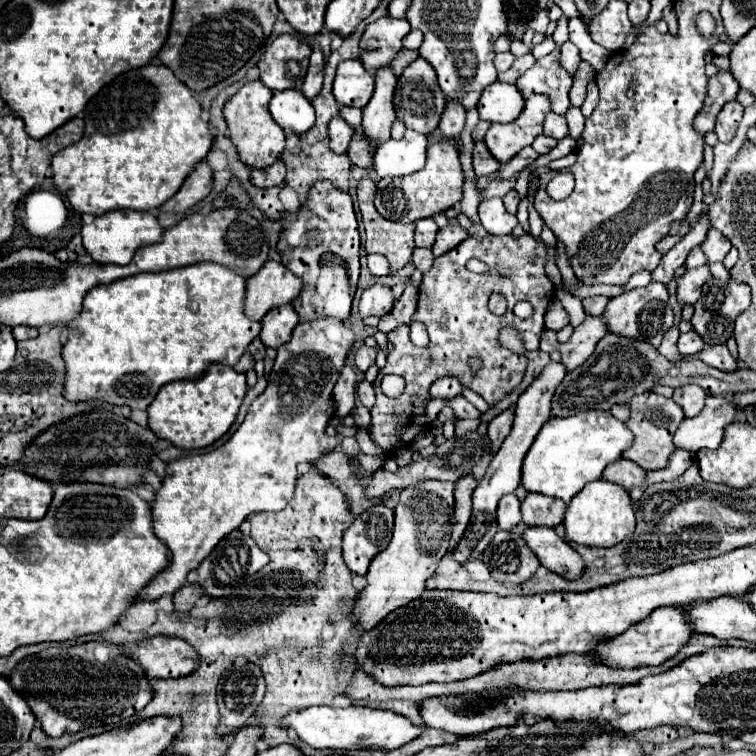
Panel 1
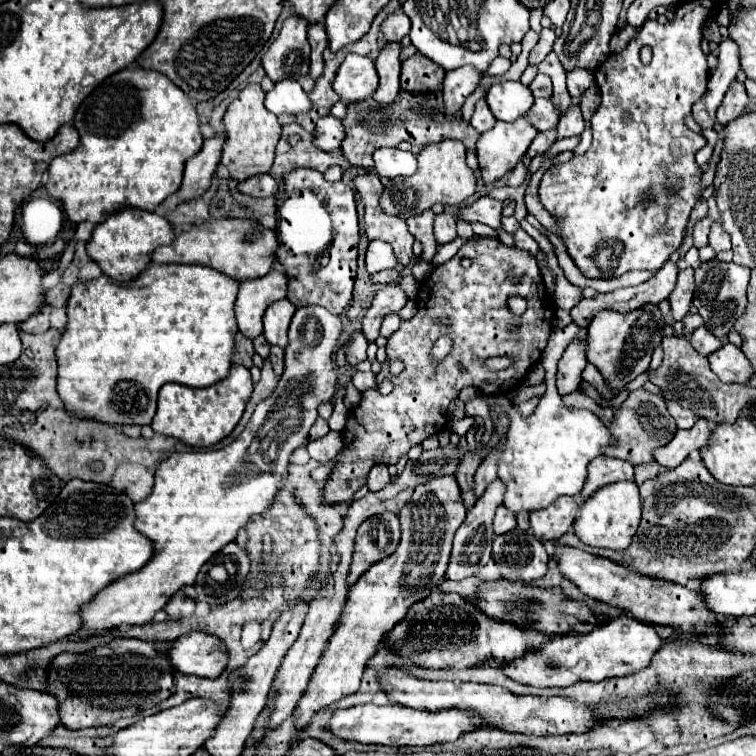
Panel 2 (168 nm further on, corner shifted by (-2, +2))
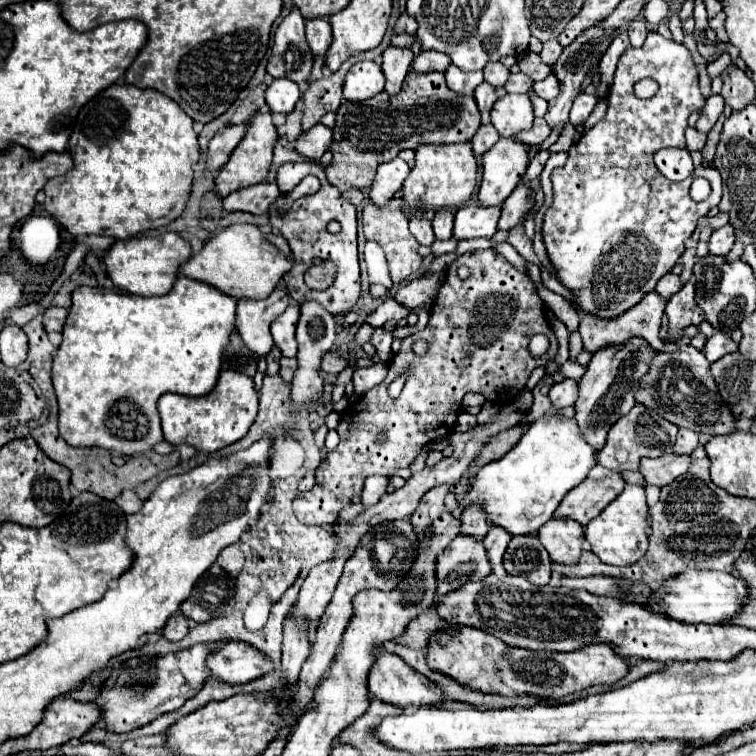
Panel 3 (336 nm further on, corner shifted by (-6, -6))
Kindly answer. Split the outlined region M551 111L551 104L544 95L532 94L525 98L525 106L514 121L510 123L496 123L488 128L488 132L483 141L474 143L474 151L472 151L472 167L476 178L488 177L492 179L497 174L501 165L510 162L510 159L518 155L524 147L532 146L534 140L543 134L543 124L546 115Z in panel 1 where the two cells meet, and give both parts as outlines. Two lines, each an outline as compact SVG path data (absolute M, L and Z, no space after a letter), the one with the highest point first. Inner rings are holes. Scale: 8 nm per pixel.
M532 94L525 98L524 109L517 119L510 123L492 124L483 139L491 157L505 165L524 147L532 146L534 140L543 134L544 120L549 111L549 99Z
M476 141L473 148L472 167L474 173L476 173L476 178L485 176L492 179L497 174L501 164L494 157L491 157L483 141Z

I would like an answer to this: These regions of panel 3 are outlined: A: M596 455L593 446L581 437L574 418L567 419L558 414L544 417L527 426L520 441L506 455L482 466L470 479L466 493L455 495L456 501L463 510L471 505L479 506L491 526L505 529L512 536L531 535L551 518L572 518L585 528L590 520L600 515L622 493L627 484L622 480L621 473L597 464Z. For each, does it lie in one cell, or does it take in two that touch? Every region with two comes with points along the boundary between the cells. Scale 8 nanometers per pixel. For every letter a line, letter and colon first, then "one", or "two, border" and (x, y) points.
A: two, border (596, 463), (583, 479), (561, 499), (553, 511), (553, 517)

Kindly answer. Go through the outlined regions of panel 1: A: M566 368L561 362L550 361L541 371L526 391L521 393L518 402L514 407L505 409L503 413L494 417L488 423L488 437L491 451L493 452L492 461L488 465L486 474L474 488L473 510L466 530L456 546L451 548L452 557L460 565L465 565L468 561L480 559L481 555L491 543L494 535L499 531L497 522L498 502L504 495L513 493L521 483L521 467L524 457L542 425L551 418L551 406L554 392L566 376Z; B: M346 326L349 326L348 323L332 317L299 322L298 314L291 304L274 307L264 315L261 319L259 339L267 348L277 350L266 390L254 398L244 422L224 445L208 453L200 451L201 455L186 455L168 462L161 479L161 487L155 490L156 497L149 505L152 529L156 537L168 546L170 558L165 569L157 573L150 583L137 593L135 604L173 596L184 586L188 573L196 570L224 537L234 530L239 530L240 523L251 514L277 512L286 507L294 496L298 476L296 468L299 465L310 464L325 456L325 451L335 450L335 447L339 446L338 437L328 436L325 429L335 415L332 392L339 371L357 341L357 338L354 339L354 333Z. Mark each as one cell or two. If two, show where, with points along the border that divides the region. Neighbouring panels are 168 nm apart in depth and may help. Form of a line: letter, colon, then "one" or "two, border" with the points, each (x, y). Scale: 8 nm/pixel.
A: two, border (514, 407), (511, 428), (498, 450), (493, 454)
B: two, border (299, 322), (291, 331), (290, 338), (276, 349)

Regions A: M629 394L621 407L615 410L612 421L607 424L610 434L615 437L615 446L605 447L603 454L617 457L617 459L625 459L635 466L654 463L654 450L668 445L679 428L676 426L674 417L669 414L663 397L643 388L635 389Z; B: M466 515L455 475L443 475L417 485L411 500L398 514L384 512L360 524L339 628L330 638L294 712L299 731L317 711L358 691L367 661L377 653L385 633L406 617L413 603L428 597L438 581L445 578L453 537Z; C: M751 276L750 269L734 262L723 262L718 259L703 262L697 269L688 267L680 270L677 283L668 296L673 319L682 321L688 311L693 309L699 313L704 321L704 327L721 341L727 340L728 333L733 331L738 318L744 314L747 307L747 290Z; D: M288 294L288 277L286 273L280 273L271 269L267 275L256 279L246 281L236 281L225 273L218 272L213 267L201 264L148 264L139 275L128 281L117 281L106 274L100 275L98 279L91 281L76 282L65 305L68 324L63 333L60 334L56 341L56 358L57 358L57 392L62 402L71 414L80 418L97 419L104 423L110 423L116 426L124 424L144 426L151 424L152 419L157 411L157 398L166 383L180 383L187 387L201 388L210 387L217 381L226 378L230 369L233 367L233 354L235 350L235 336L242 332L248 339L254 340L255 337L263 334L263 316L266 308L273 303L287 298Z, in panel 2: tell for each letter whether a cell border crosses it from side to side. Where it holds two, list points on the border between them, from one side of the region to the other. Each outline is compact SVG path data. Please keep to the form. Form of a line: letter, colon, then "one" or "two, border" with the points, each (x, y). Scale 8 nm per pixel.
A: one
B: two, border (398, 514), (400, 536), (394, 550), (383, 559), (372, 564), (353, 583), (348, 585)
C: two, border (695, 270), (694, 290), (692, 309)
D: two, border (239, 282), (234, 304), (234, 315), (239, 331)

